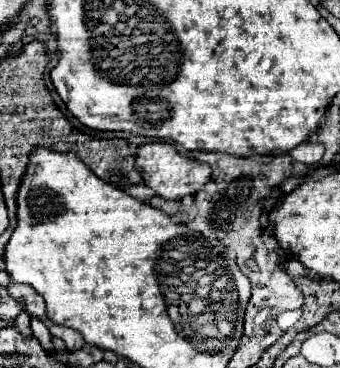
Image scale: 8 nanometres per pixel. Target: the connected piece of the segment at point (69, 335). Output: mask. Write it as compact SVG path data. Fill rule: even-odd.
M43 318L43 324L51 330L51 334L55 338L61 338L71 352L75 352L75 350L79 350L83 346L83 336L77 330L65 328L65 326L59 326L59 324L49 324L49 322L51 322L49 318Z

